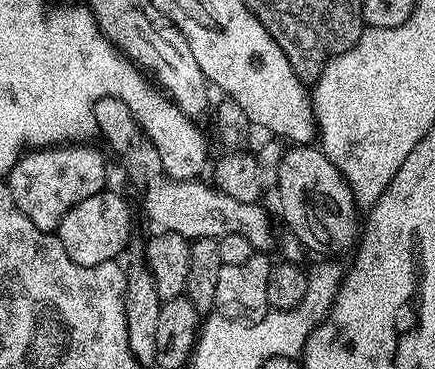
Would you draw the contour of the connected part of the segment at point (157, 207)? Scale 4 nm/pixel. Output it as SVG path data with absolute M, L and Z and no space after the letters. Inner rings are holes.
M105 97L94 105L94 126L115 155L128 181L143 191L143 209L148 219L162 232L179 234L185 240L219 238L239 234L250 240L254 250L267 251L273 243L273 227L263 205L243 204L228 193L203 184L199 179L174 181L163 169L152 140L145 137L133 112L117 97Z

